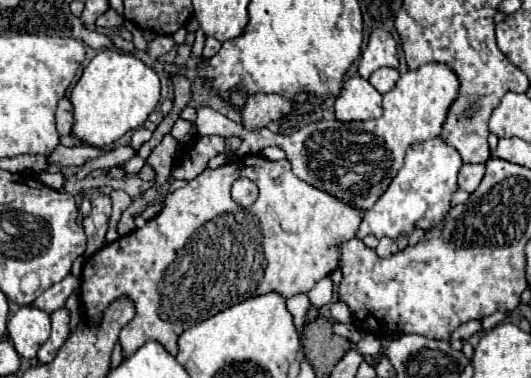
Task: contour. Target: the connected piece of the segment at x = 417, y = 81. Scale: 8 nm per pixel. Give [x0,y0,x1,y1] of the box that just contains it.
[193,62,457,210]

